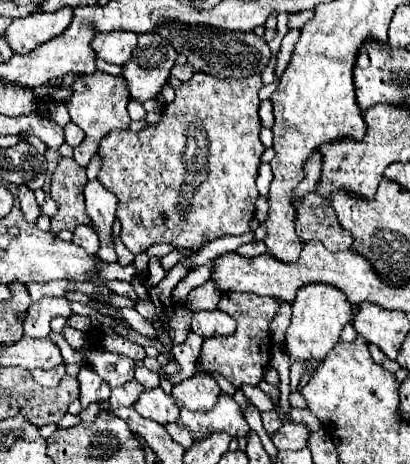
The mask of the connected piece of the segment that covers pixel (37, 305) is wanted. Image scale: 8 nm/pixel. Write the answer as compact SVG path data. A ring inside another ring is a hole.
M44 298L40 302L32 302L28 316L24 318L24 334L32 338L46 338L54 316L70 318L72 314L74 312L70 310L70 302L66 298Z

